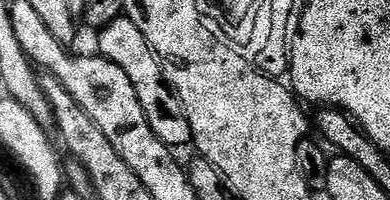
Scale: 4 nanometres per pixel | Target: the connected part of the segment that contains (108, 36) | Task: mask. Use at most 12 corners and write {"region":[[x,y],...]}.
{"region":[[128,17],[100,28],[96,50],[119,65],[170,149],[193,141],[161,62]]}

